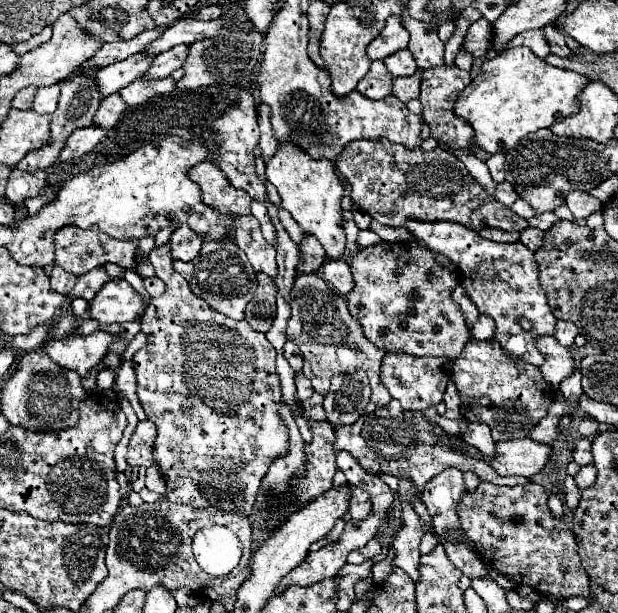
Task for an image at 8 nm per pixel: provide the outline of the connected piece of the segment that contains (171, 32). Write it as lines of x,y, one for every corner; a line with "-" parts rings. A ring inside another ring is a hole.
193,17
187,19
179,19
175,21
171,27
167,27
159,39
155,39
153,43
149,43
143,49
143,55
159,55
163,51
169,51
175,45
191,45
193,41
199,39
207,39
207,37
215,37
219,33
219,29
223,27
223,19
217,21
197,21

